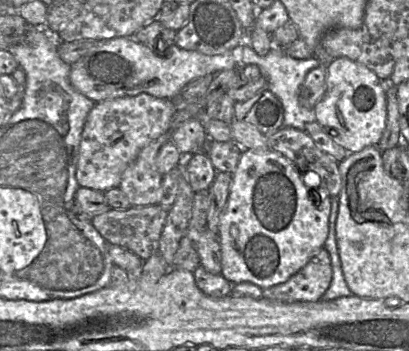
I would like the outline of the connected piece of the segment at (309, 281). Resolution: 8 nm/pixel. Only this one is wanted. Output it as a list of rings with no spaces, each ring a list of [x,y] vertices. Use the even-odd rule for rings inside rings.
[[[324,246],[286,282],[263,289],[263,297],[282,303],[317,302],[332,281],[332,265]]]

